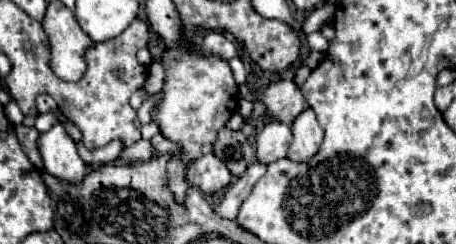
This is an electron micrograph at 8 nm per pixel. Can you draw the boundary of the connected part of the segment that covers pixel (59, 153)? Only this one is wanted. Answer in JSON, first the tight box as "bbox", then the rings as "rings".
{"bbox":[38,124,86,182],"rings":[[[54,124],[48,132],[40,134],[38,150],[44,162],[44,170],[52,176],[68,182],[76,182],[86,176],[86,164],[78,156],[76,144],[66,134],[62,124]]]}

